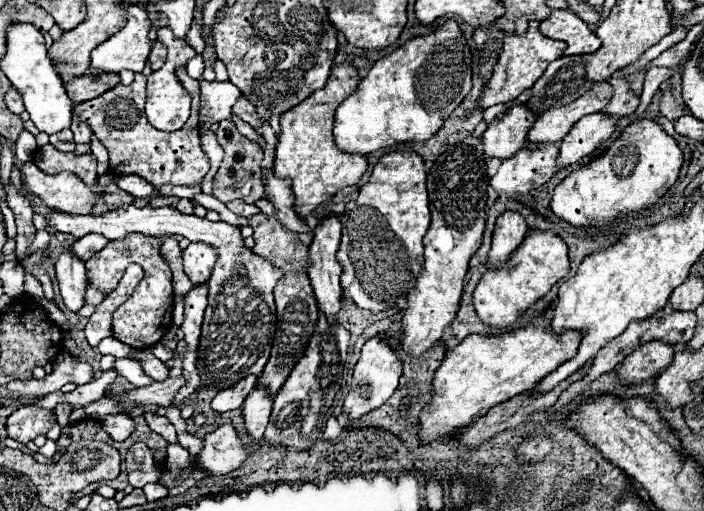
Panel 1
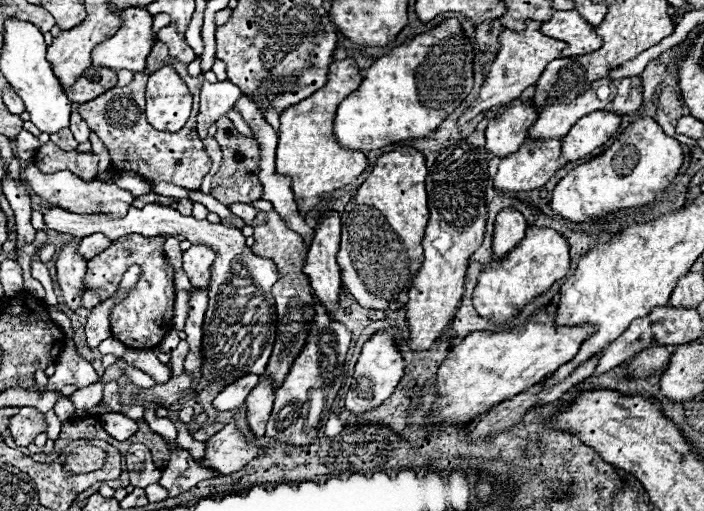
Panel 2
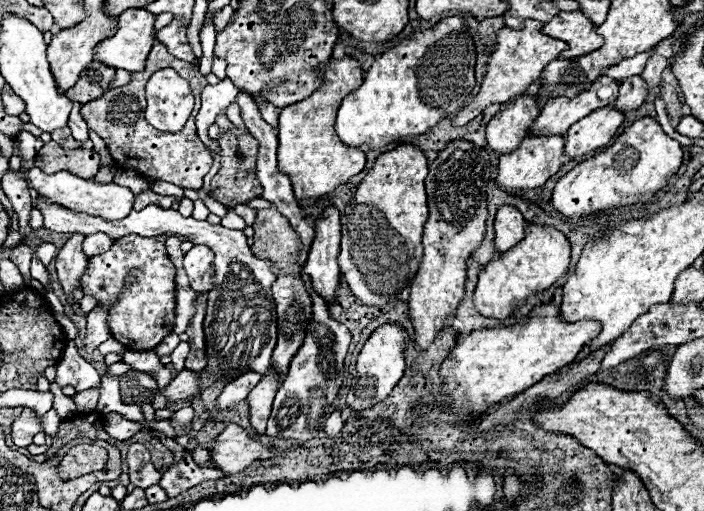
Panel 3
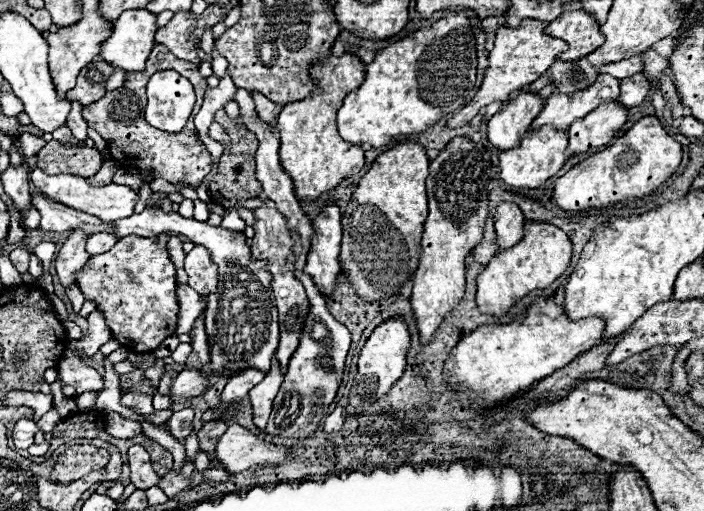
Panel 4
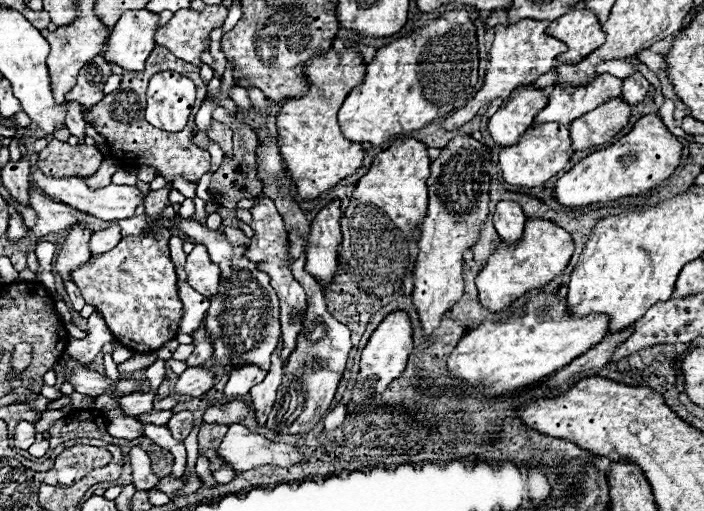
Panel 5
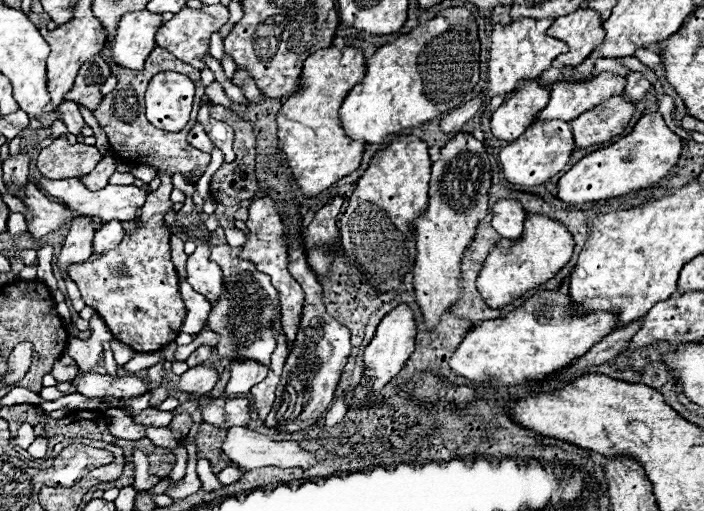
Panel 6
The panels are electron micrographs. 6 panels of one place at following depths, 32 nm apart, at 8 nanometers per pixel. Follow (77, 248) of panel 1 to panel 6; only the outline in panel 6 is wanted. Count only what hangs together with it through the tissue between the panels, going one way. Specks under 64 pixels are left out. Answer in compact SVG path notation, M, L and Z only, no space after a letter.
M110 220L96 232L96 236L94 236L94 252L112 250L112 248L116 248L116 244L120 244L122 238L124 238L122 222Z

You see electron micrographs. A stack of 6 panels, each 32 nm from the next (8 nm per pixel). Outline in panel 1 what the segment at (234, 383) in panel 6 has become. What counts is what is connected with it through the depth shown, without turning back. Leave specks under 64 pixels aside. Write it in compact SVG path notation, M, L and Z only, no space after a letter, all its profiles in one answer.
M246 376L244 380L240 380L238 384L234 384L232 388L220 390L216 394L216 398L212 400L212 408L216 412L230 412L236 408L242 408L246 396L252 392L252 388L256 386L256 376Z

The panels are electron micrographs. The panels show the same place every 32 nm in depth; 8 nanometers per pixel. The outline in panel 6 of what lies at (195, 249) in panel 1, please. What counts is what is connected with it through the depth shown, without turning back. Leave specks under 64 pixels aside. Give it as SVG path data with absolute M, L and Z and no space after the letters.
M198 244L196 252L188 256L188 282L196 292L208 296L208 302L216 302L224 292L224 274L216 262L210 260L210 248L206 244Z

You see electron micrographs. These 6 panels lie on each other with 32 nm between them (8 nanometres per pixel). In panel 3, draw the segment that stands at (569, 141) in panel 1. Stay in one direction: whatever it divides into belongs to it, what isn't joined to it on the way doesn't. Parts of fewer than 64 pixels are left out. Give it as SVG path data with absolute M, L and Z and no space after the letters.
M614 106L598 108L590 112L566 132L566 158L576 158L588 154L600 146L606 146L616 130L624 124L624 112Z

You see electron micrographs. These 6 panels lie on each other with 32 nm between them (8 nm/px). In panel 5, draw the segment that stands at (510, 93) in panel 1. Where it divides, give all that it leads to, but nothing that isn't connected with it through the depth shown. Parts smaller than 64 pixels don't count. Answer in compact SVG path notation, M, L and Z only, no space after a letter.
M524 18L518 24L508 24L508 26L498 24L498 26L494 26L494 40L492 40L492 50L490 50L490 62L488 62L486 80L484 80L482 90L470 102L466 102L466 106L462 106L456 112L450 112L450 116L444 118L442 128L448 130L448 132L462 128L466 122L470 122L476 116L476 112L484 104L490 104L494 98L506 100L514 92L514 88L518 88L522 84L532 84L540 74L548 72L554 66L556 58L568 50L568 46L562 40L552 38L552 36L546 34L548 24L550 22L546 22L546 20L542 22L542 20Z

